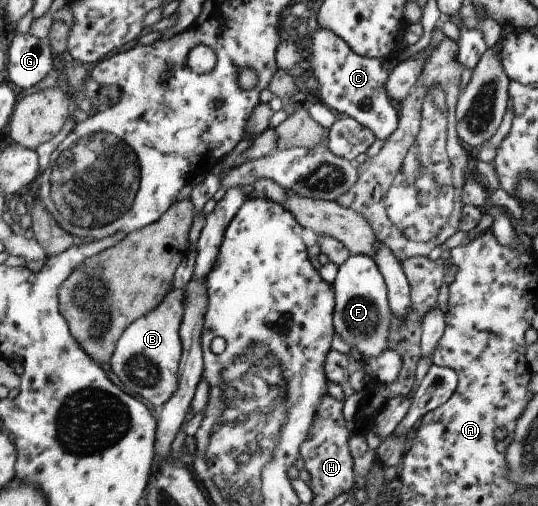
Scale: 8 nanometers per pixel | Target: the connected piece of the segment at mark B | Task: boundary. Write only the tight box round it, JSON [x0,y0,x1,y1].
[111,289,185,411]

